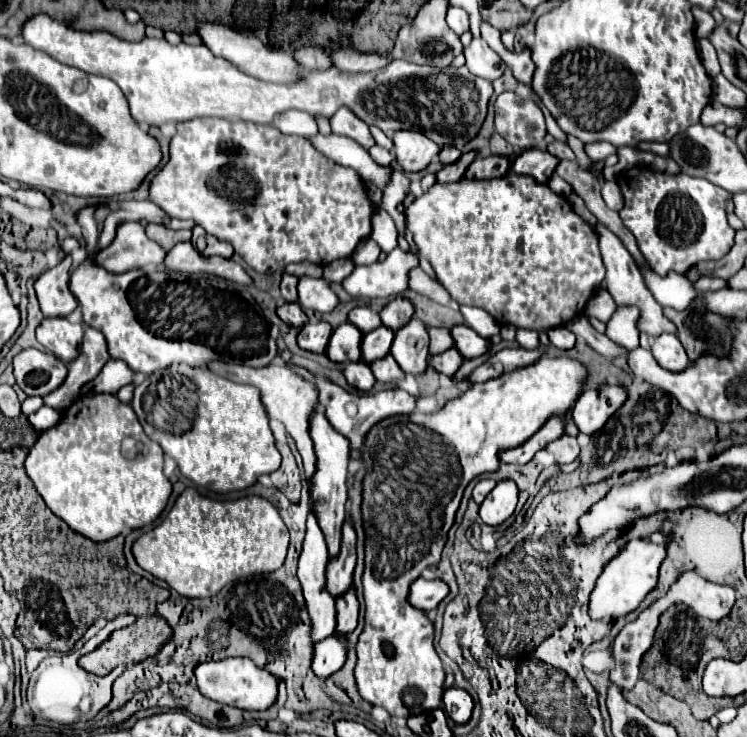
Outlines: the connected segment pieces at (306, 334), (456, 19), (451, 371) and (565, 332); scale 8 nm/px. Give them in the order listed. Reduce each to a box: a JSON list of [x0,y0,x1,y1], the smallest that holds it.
[[297,321,333,353],[447,7,469,35],[429,347,463,377],[547,327,575,349]]

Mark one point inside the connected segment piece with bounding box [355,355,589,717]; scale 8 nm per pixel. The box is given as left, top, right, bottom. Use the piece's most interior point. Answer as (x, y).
(416, 466)

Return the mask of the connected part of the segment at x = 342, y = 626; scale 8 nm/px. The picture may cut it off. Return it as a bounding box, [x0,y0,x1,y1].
[337,587,359,637]

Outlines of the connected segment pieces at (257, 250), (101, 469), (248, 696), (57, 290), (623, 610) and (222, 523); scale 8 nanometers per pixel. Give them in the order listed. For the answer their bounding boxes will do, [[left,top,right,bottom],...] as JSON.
[[149,117,375,273],[25,393,171,541],[195,657,277,711],[35,255,77,317],[589,527,673,619],[133,487,287,599]]

